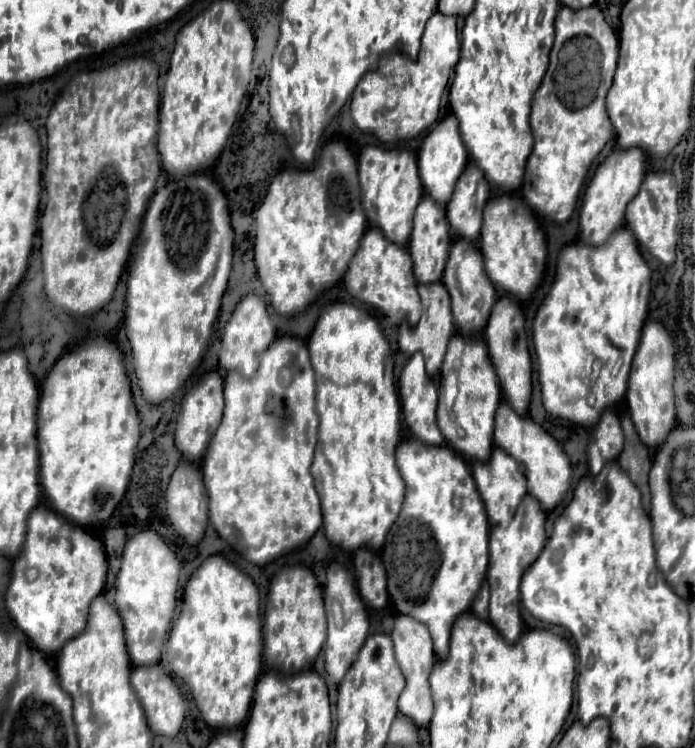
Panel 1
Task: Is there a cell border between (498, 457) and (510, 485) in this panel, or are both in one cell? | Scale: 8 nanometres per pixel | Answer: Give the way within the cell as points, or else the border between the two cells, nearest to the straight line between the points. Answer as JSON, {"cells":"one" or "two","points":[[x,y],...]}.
{"cells":"one","points":[[502,471]]}

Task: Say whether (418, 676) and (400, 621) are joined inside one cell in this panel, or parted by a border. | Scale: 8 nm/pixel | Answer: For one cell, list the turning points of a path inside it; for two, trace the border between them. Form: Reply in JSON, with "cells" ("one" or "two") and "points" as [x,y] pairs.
{"cells":"one","points":[[417,673]]}

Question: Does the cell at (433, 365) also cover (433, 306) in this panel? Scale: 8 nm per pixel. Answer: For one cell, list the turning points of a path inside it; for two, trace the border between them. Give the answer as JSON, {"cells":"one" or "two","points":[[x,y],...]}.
{"cells":"one","points":[[440,324],[436,319]]}

